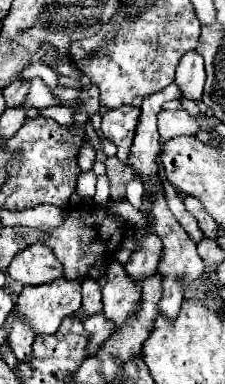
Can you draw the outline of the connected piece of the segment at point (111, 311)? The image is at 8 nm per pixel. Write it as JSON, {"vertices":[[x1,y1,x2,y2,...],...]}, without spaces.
{"vertices":[[116,259,108,263,108,279,102,287,104,315,116,323,116,327,124,325,124,321,140,309,140,285,126,273,124,265]]}

